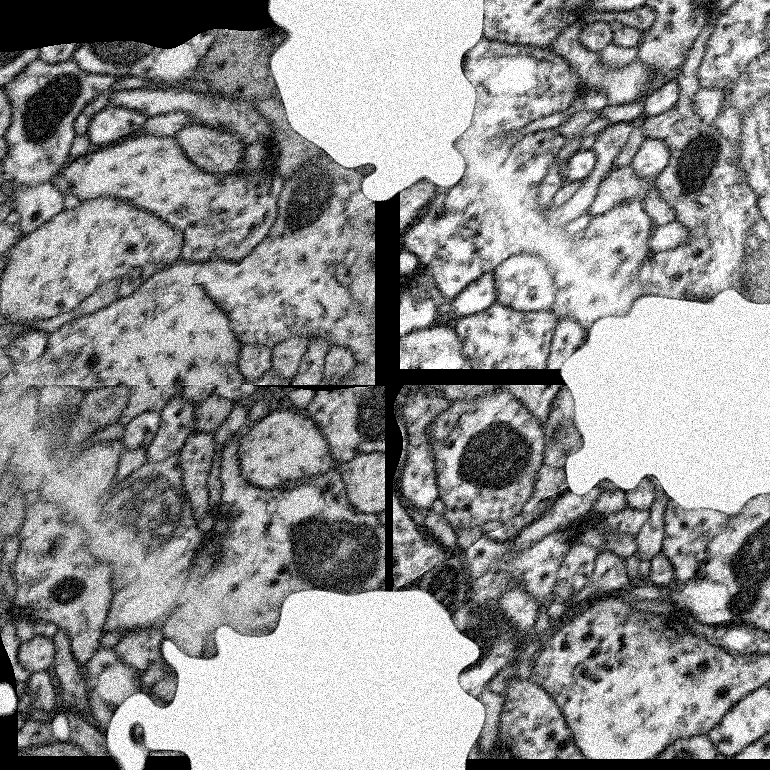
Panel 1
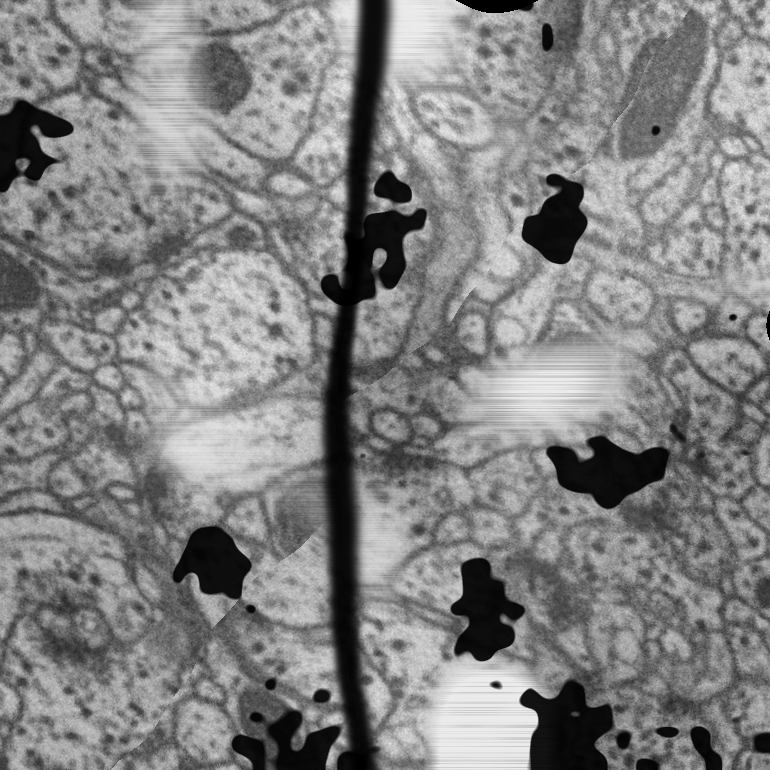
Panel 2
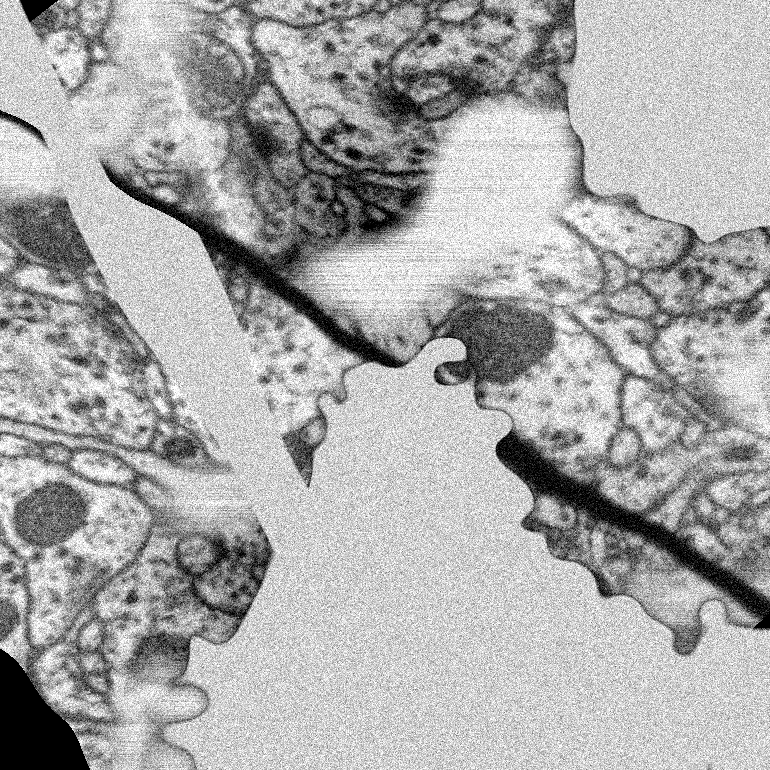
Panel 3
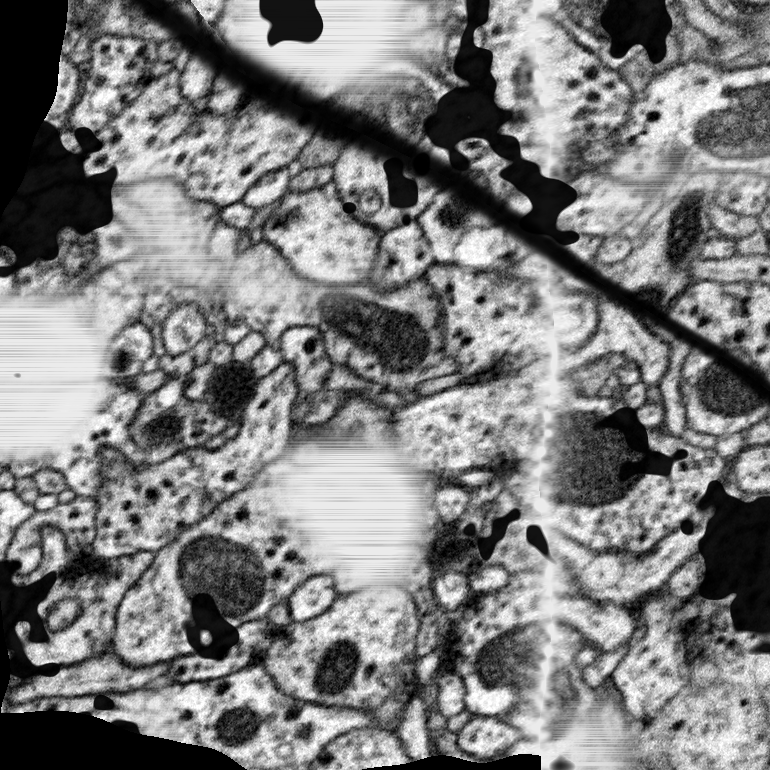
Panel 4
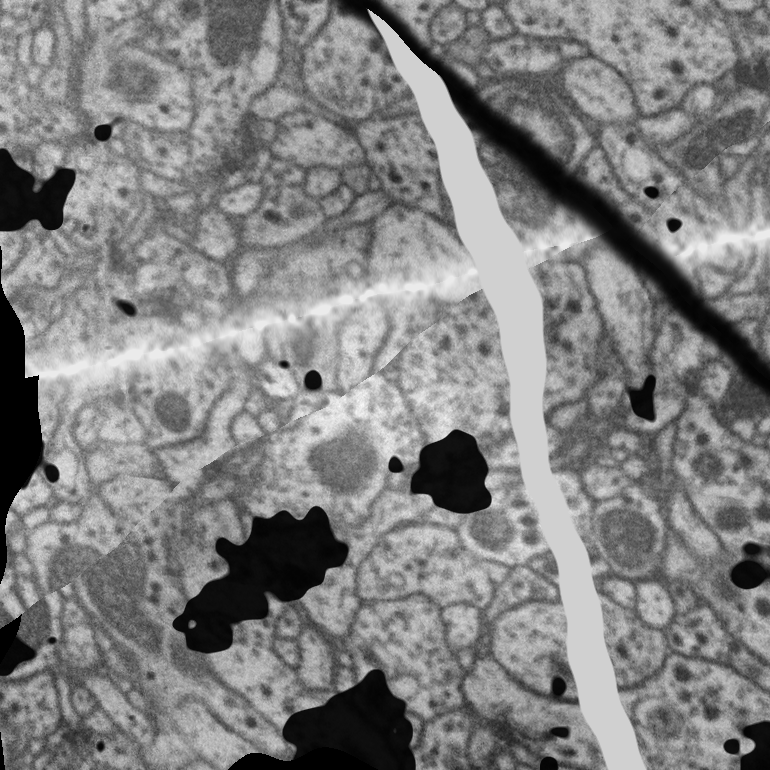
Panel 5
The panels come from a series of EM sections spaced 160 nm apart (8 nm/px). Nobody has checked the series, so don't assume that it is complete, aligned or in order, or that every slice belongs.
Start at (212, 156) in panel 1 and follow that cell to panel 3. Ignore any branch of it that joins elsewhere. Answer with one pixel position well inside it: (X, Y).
(729, 256)

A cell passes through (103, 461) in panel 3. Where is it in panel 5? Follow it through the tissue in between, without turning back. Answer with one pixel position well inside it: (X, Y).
(656, 605)

